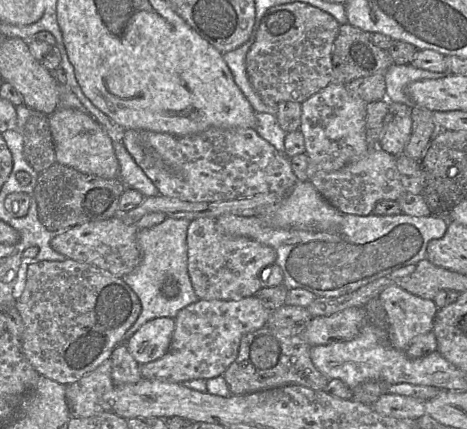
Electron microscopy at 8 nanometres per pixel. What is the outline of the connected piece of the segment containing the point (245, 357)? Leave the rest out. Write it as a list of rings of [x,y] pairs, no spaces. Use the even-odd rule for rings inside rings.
[[[266,324],[243,336],[238,355],[223,373],[223,378],[231,395],[246,395],[288,385],[324,390],[329,379],[313,365],[311,348],[302,335],[281,332]]]

